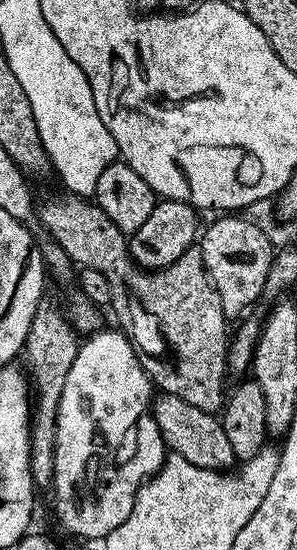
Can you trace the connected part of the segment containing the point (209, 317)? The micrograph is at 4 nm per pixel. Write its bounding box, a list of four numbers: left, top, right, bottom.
[38,193,230,412]

